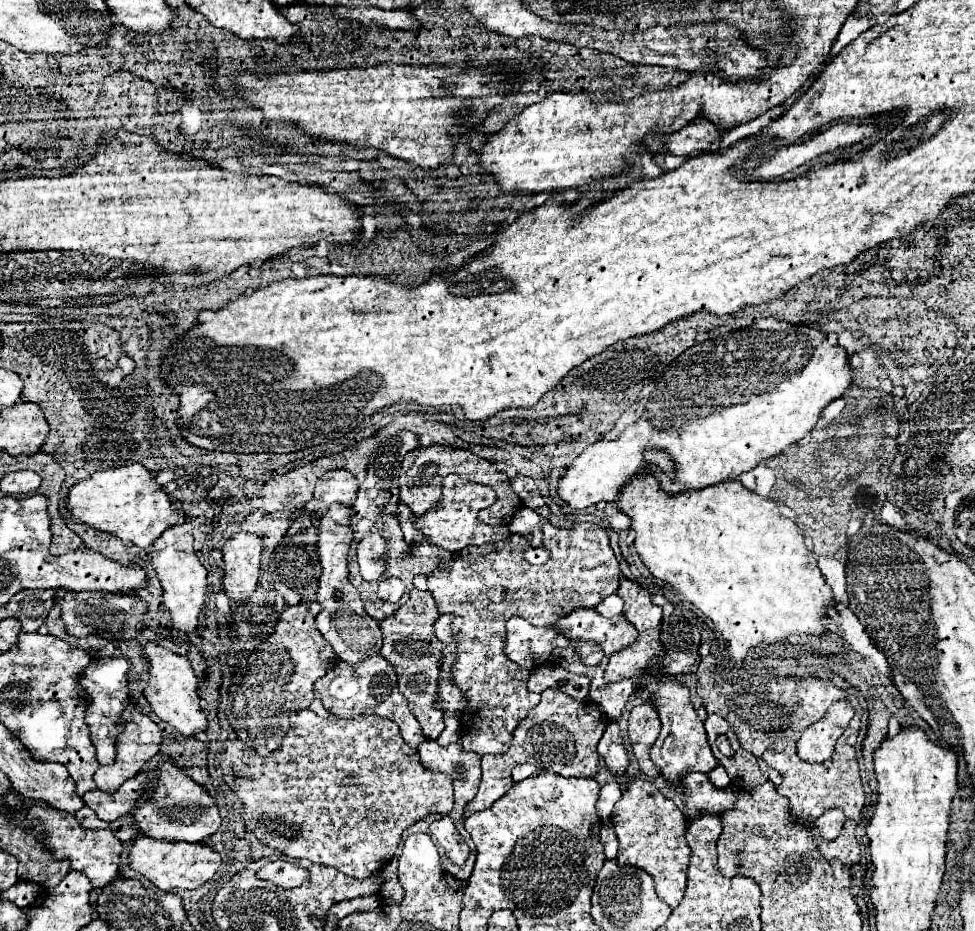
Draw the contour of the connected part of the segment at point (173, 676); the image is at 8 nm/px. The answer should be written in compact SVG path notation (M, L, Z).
M146 644L144 658L148 658L148 662L150 662L150 668L148 668L150 678L146 682L144 696L150 702L154 714L188 738L196 736L196 732L204 732L206 730L206 714L200 708L198 684L196 684L198 680L192 672L190 662L184 656L168 652L156 644Z

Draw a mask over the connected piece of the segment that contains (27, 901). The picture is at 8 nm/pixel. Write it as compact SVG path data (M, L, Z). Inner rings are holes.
M20 880L20 882L18 882L18 886L12 886L10 890L6 890L6 892L2 894L2 898L6 898L6 900L14 902L16 906L28 908L28 906L32 906L32 904L34 904L34 900L36 900L36 896L38 896L38 890L40 890L40 888L38 888L38 884Z

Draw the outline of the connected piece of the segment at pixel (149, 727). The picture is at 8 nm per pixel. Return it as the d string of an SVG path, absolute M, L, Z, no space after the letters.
M130 694L130 702L126 706L126 710L122 712L120 716L120 722L118 726L122 728L118 738L116 738L116 760L114 764L108 764L108 766L100 766L94 774L94 782L100 790L106 790L106 792L114 792L118 790L128 778L136 776L142 766L160 750L160 744L162 744L162 730L158 728L158 724L154 724L138 706L136 698Z

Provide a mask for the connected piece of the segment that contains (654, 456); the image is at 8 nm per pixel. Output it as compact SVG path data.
M647 448L644 451L644 459L649 464L657 465L663 471L671 471L671 475L675 475L673 472L674 462L666 452L658 450L658 448Z

